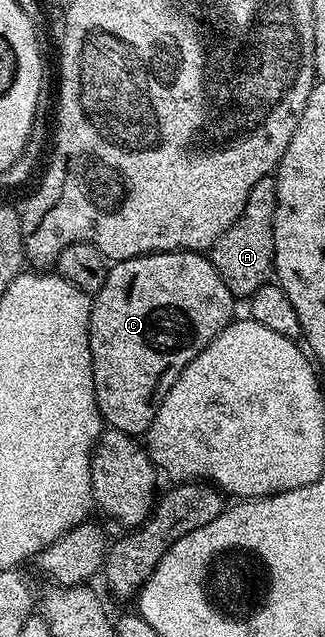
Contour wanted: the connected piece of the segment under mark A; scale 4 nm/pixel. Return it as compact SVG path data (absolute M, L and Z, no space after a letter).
M274 176L261 179L257 183L257 187L253 187L253 191L249 191L249 199L247 206L243 208L243 214L239 216L239 220L229 227L229 231L225 231L221 235L221 239L217 239L217 243L212 245L209 250L209 256L213 267L221 275L221 279L225 283L225 287L229 287L231 296L236 299L249 299L252 295L272 280L275 272L275 248L273 247L273 227L275 226L275 179Z

